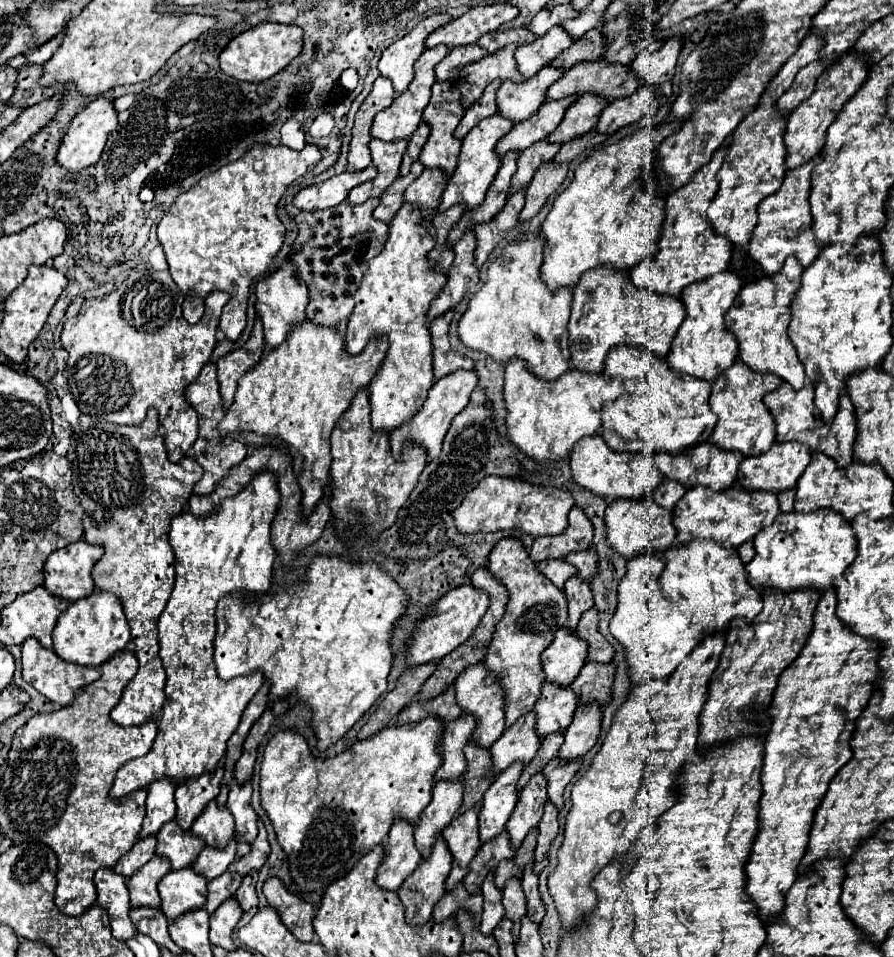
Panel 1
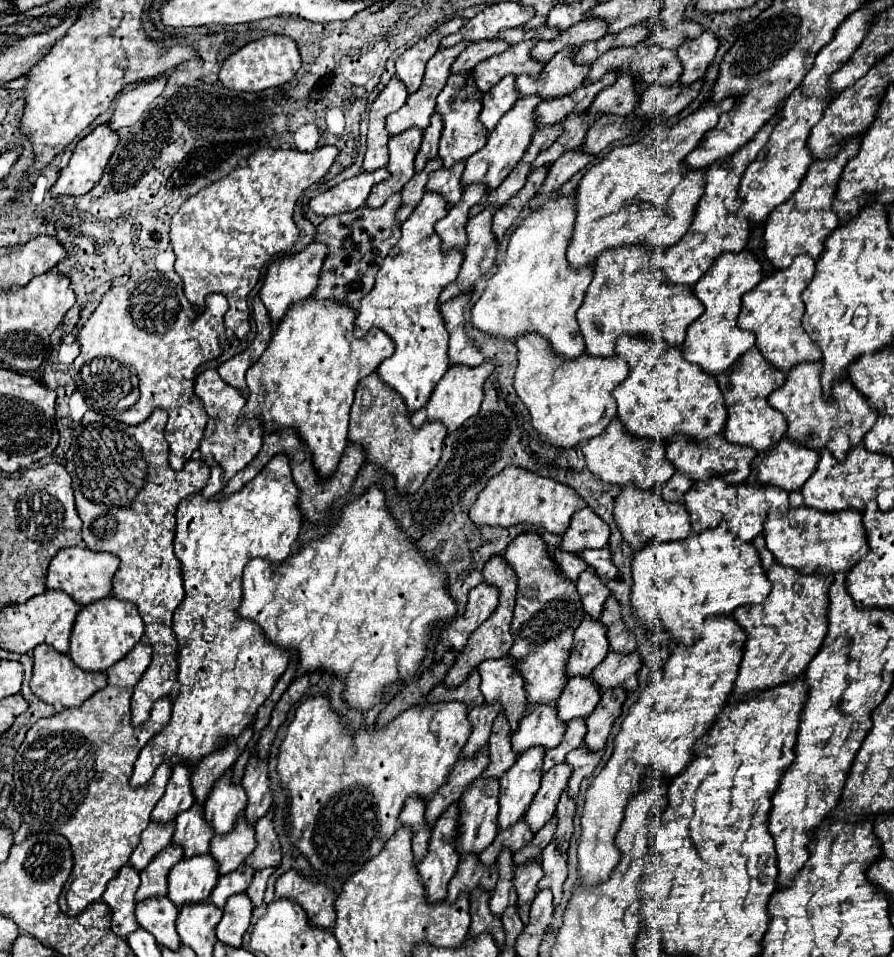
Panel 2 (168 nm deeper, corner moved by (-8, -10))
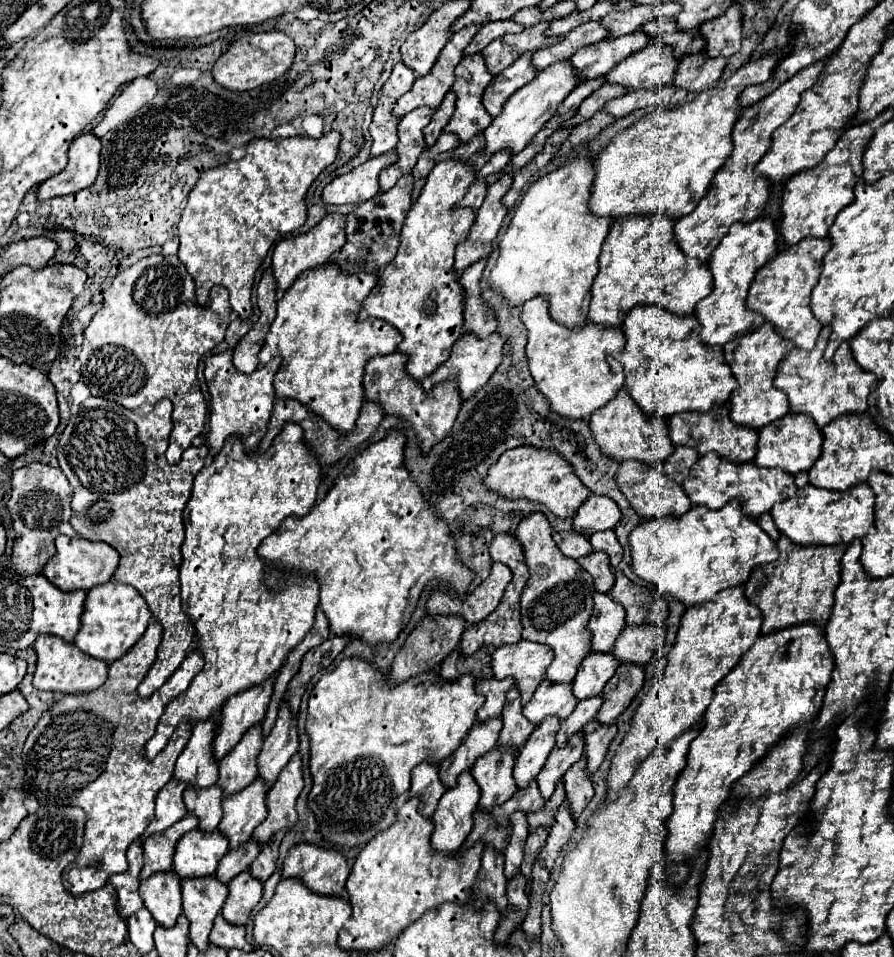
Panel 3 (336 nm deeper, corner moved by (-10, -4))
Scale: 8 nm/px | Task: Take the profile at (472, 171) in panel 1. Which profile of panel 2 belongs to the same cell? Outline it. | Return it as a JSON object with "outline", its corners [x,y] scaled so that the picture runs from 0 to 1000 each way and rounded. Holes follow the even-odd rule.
{"outline":[[[586,101],[575,108],[575,112],[557,126],[555,135],[546,141],[544,152],[532,158],[528,164],[521,166],[521,177],[517,181],[517,195],[526,195],[530,191],[539,191],[544,200],[555,197],[568,181],[575,177],[575,172],[584,166],[586,158],[593,152],[593,145],[597,141],[597,114],[604,108],[604,101]]]}

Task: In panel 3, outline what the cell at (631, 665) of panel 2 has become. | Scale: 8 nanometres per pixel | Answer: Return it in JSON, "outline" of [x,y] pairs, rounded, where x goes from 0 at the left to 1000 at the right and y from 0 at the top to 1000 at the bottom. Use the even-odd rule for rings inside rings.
{"outline":[[[740,651],[718,653],[718,655],[700,653],[698,659],[694,661],[685,682],[694,691],[723,695],[729,689],[729,684],[736,680],[740,666],[745,668],[745,653],[740,653]]]}

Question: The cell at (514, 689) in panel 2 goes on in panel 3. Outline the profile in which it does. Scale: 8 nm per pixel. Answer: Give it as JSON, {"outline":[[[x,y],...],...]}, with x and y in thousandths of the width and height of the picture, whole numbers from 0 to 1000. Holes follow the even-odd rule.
{"outline":[[[584,668],[575,674],[557,676],[550,682],[550,699],[555,710],[573,707],[577,712],[584,726],[584,735],[588,737],[595,730],[604,712],[609,710],[609,703],[617,689],[620,682],[613,674]]]}

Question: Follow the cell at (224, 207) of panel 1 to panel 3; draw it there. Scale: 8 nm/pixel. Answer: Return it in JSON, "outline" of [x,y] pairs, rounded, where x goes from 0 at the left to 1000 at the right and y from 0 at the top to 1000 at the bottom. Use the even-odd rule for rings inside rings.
{"outline":[[[367,137],[356,145],[336,141],[322,145],[282,145],[268,168],[255,168],[224,183],[199,233],[199,269],[219,294],[224,319],[233,315],[239,298],[251,298],[257,306],[260,323],[271,333],[282,327],[280,306],[291,273],[315,243],[324,243],[342,233],[345,218],[340,204],[360,177],[376,166],[378,152],[378,137]]]}

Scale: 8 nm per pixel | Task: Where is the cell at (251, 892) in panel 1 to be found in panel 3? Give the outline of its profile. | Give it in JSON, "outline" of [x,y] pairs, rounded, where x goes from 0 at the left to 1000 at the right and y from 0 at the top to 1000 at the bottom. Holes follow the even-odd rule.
{"outline":[[[300,881],[300,883],[293,885],[291,893],[284,898],[280,910],[282,910],[282,914],[284,914],[286,918],[298,921],[298,918],[306,912],[306,908],[309,908],[309,893],[306,893],[306,889],[304,889],[304,883]]]}

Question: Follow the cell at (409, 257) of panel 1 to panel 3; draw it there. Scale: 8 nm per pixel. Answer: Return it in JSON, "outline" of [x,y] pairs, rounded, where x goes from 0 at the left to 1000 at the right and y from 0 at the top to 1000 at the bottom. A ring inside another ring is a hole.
{"outline":[[[499,166],[483,177],[454,227],[443,269],[427,281],[423,298],[405,315],[400,327],[403,335],[423,331],[450,348],[452,356],[445,367],[459,373],[454,388],[468,398],[477,396],[479,390],[501,375],[508,356],[517,350],[519,304],[508,285],[508,260],[523,246],[532,229],[530,218],[512,216],[512,210],[521,204],[530,187],[532,177],[517,166]]]}

